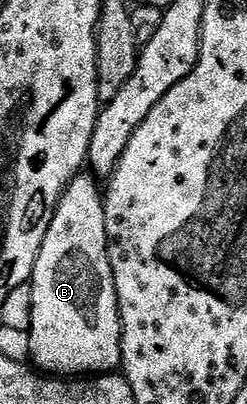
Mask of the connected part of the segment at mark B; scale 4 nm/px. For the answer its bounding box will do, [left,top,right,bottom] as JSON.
[29,175,121,379]

